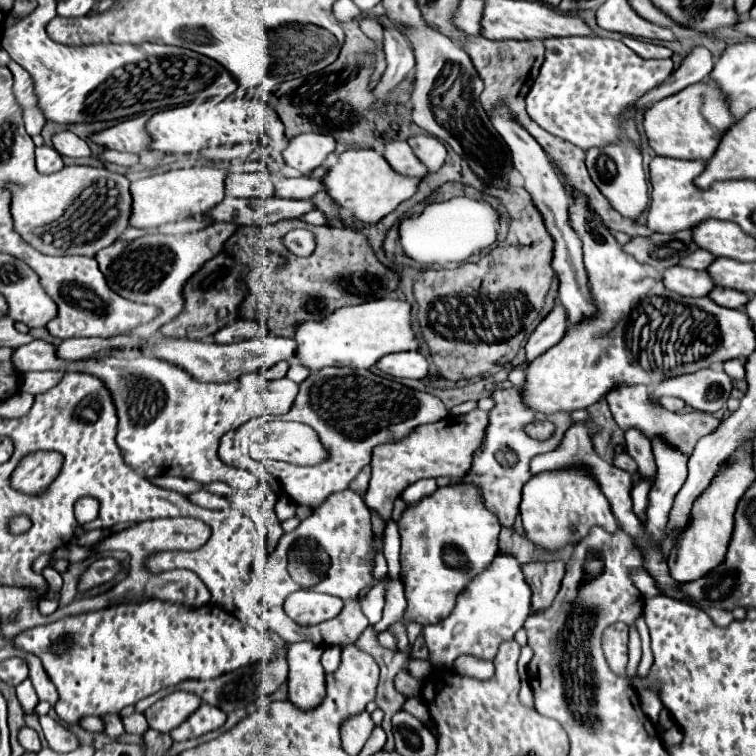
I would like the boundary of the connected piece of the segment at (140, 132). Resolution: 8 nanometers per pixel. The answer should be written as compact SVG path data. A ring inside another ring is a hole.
M140 115L140 117L132 117L126 119L102 133L92 135L92 139L96 143L100 143L102 147L110 147L110 149L118 149L118 151L134 151L134 153L142 153L146 149L146 145L150 145L150 135L146 133L144 125L148 121L148 115Z

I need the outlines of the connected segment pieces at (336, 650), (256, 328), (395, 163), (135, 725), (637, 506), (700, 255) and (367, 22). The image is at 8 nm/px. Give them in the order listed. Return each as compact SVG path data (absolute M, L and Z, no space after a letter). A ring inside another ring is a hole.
M330 645L324 649L324 655L322 655L322 665L324 665L324 671L326 673L332 673L336 667L338 667L338 661L340 661L340 647L338 645Z
M238 319L234 323L228 323L220 331L216 331L214 341L216 343L234 343L234 341L250 339L250 337L254 337L258 333L264 333L264 327L260 323L248 321L248 319Z
M390 141L386 143L384 147L384 153L382 153L388 161L388 165L400 173L400 175L408 175L408 177L424 177L428 171L426 167L414 157L412 149L406 145L406 141Z
M134 713L134 715L130 715L130 717L124 717L122 723L124 723L124 729L126 729L128 733L136 733L136 735L144 735L146 729L148 729L146 719L144 719L144 717L138 717L138 713Z
M640 477L640 481L634 485L632 489L632 501L634 501L634 513L642 519L644 517L644 509L646 509L646 503L648 503L648 491L650 491L650 481Z
M696 249L694 253L686 255L678 265L688 267L688 269L706 269L710 265L710 261L714 261L712 253L706 253L704 249Z
M369 17L363 19L360 23L361 31L371 40L376 43L382 43L383 41L383 28L375 21L372 21Z

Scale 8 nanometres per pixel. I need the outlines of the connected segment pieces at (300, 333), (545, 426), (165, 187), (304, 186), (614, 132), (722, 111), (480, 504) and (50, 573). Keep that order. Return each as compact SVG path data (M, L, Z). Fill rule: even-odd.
M390 297L340 307L322 321L304 321L296 325L292 339L296 341L298 361L310 371L318 371L328 365L368 369L386 353L418 349L414 331L410 327L410 303Z
M536 421L534 425L528 425L526 427L526 433L530 433L530 437L538 437L538 439L542 439L542 437L550 437L550 433L554 431L554 425L550 425L548 421Z
M190 167L178 171L158 173L140 181L130 183L132 213L128 219L130 227L156 229L166 223L182 221L200 213L206 213L224 199L224 173L214 167Z
M292 177L292 179L278 179L274 181L276 187L276 197L284 197L284 199L310 199L314 193L318 193L320 181L312 179L312 177Z
M590 35L590 37L550 37L550 39L544 41L544 47L546 47L544 63L542 63L542 67L540 67L540 73L538 73L538 77L536 77L530 93L526 95L526 113L530 115L530 119L536 121L544 131L548 131L548 133L552 133L552 135L556 135L556 137L560 137L560 139L564 139L564 141L570 141L572 145L576 145L576 147L580 147L580 149L584 149L584 151L590 149L590 147L594 147L594 145L606 145L606 143L610 143L610 141L616 141L616 137L622 135L622 133L624 133L624 135L630 135L630 139L634 139L636 145L638 145L638 133L636 133L634 123L630 123L630 121L628 121L628 123L620 123L620 113L622 113L622 109L624 109L630 101L636 101L642 93L646 93L646 91L652 89L654 85L660 85L660 81L666 79L666 77L674 71L672 59L648 59L648 61L646 61L646 59L638 57L632 49L628 49L622 41L604 39L604 37L596 37L596 35Z
M712 81L690 85L682 93L676 93L672 97L654 103L644 113L644 133L648 145L654 149L656 155L672 159L708 161L714 155L720 137L732 123L734 117L728 111L728 103L722 91Z
M448 483L444 487L438 487L432 495L424 497L422 501L408 505L408 509L402 511L398 519L398 529L402 537L402 549L400 549L400 579L406 587L406 611L404 621L416 621L420 625L440 623L446 619L456 603L456 595L468 585L468 581L478 575L486 565L496 557L498 553L498 533L500 533L500 521L498 517L486 509L482 489L478 485L470 483Z
M52 565L44 567L42 575L46 577L46 581L48 581L48 585L50 585L52 589L60 589L60 587L62 587L62 577L60 577L60 573L58 573Z

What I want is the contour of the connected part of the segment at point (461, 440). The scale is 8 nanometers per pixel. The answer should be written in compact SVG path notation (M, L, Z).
M474 409L466 415L448 415L446 419L430 425L422 425L414 429L408 437L396 441L396 443L384 443L374 447L372 453L372 479L368 493L364 495L364 501L370 509L378 511L384 521L390 519L394 499L414 481L424 477L464 477L472 467L472 455L482 443L482 433L486 427L486 411Z

